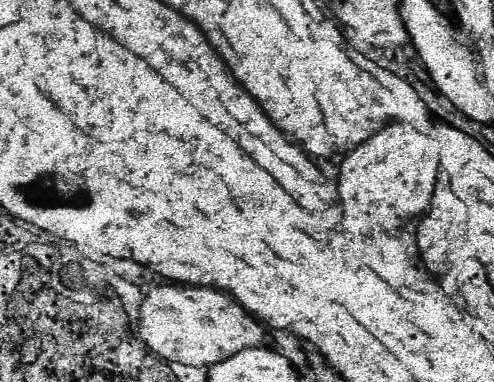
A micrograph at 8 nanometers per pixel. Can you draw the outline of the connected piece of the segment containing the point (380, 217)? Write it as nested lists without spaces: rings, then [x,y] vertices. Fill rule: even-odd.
[[[389,122],[383,124],[377,132],[369,134],[355,150],[349,150],[341,162],[337,186],[343,214],[347,218],[367,218],[371,226],[381,230],[393,230],[405,216],[419,212],[435,192],[435,172],[439,164],[437,148],[427,148],[427,144],[429,138],[421,136],[421,132],[417,132],[413,126],[405,122]]]

